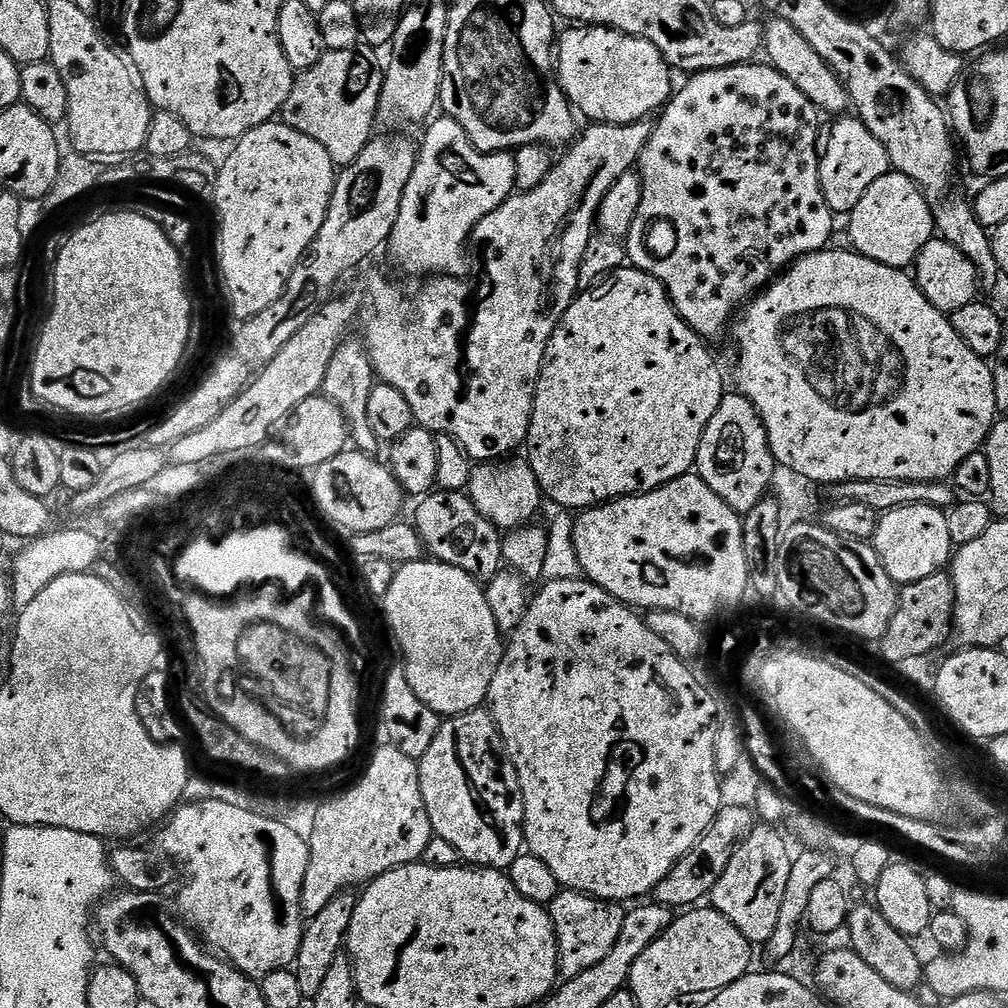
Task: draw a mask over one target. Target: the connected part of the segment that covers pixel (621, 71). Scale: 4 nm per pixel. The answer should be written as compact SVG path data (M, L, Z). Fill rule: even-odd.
M572 26L569 32L558 36L558 55L555 57L556 75L566 98L573 109L585 121L598 124L639 124L649 119L648 115L659 113L674 95L673 69L668 67L664 56L648 40L640 36L628 36L614 28L603 26Z

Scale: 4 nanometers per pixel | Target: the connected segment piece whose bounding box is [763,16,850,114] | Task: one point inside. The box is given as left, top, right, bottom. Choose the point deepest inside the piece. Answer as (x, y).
(788, 51)

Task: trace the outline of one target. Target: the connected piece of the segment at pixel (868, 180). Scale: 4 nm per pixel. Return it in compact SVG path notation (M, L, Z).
M848 114L832 128L828 136L828 145L823 145L820 157L820 185L822 194L834 214L851 214L854 206L862 202L862 194L890 171L886 146L867 129L867 126L855 115Z

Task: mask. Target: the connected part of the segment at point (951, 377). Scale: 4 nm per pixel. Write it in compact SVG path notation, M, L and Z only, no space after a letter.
M825 250L823 252L812 252L809 256L803 256L801 260L796 260L784 269L783 273L776 277L763 292L752 297L750 303L743 309L742 317L744 321L740 325L737 323L736 328L736 344L740 347L740 361L736 364L736 380L740 383L739 391L743 393L753 406L756 407L761 421L765 426L765 432L768 435L769 450L777 465L782 467L790 467L795 474L800 475L803 479L811 480L813 485L833 484L839 486L845 480L939 480L947 481L949 478L955 477L958 466L962 466L962 462L966 462L966 458L970 458L970 454L981 451L985 447L985 440L992 430L992 425L998 419L998 409L996 406L996 380L992 377L992 369L989 361L983 356L974 354L974 350L970 350L970 346L966 346L966 342L962 342L962 338L958 338L958 334L954 330L951 319L945 313L939 312L926 298L926 294L922 294L922 290L916 285L915 279L905 269L891 268L882 262L874 262L870 258L860 255L855 250L847 250L848 252L832 252L833 250Z

